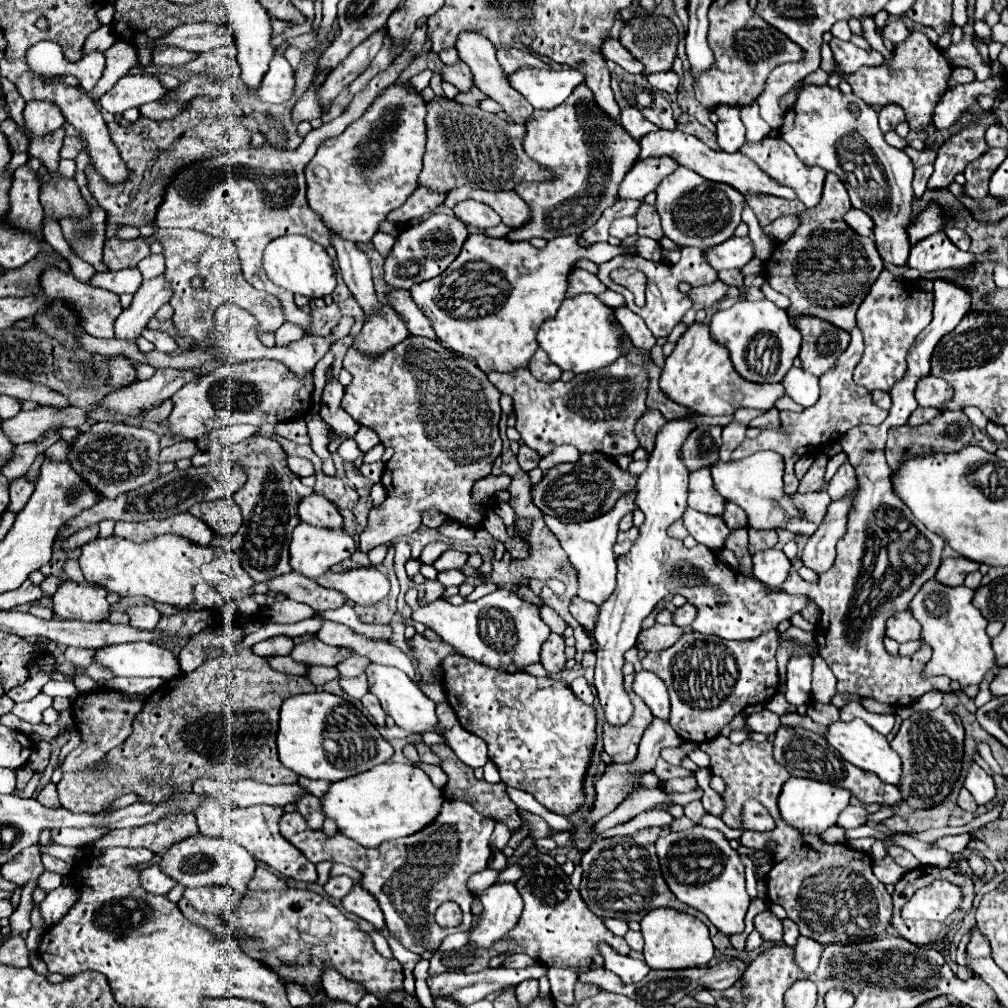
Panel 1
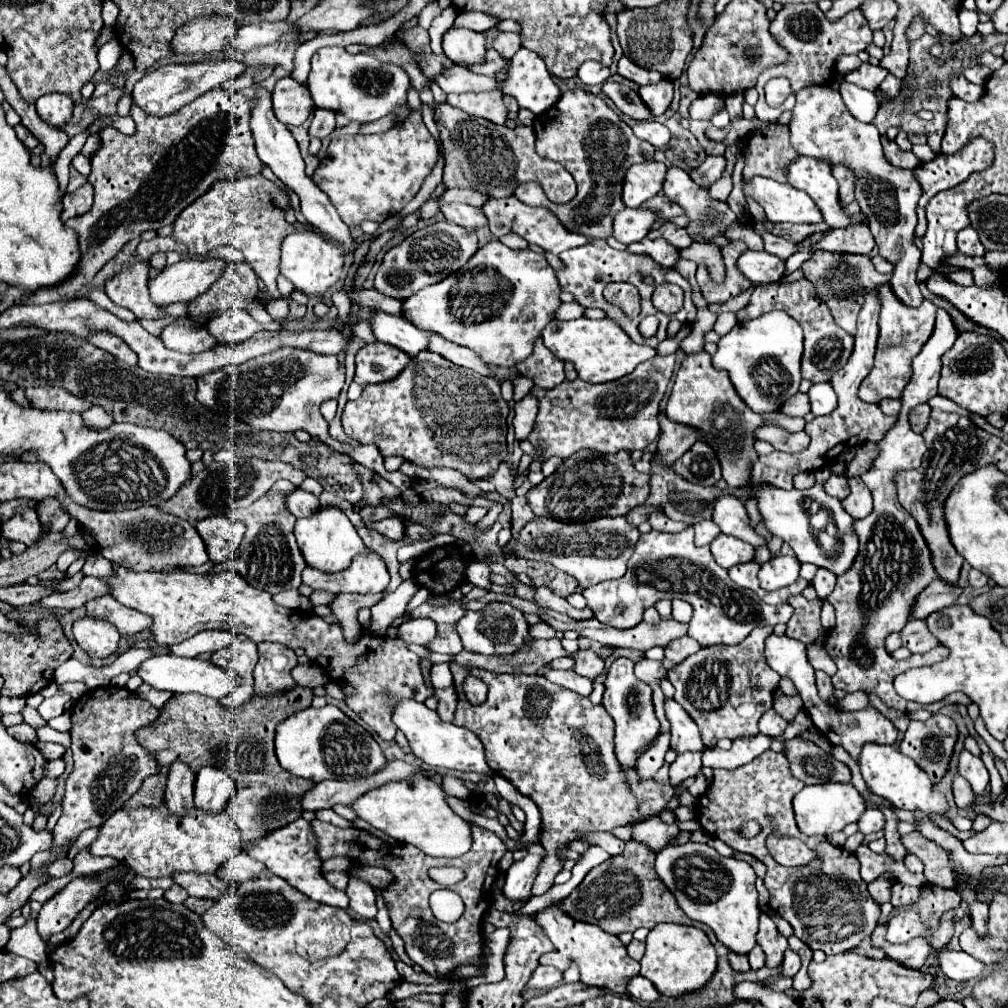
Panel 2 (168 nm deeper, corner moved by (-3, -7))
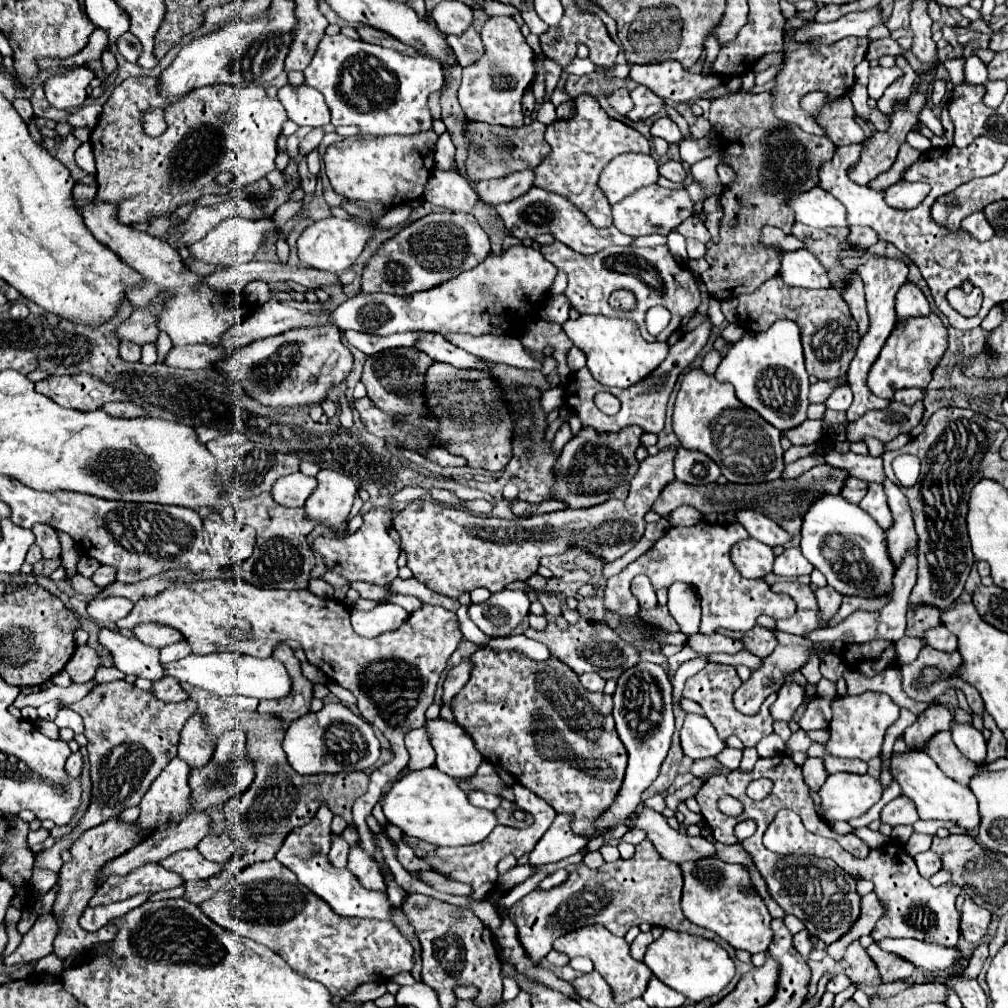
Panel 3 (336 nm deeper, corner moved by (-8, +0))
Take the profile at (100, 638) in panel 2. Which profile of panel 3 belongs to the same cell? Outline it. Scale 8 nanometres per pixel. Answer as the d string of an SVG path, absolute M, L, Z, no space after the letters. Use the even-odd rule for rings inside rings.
M110 628L98 630L98 642L112 654L114 666L124 674L148 678L152 682L164 676L164 670L158 660L158 648L146 646L140 640L122 636L118 630Z

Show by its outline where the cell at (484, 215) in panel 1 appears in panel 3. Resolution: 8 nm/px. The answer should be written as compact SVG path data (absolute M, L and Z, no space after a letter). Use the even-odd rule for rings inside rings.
M434 168L424 190L424 198L450 212L472 212L480 198L462 174Z

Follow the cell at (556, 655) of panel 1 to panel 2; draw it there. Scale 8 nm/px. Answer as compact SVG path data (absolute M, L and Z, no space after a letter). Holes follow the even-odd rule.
M547 669L543 673L549 681L553 683L559 683L563 685L565 689L573 691L573 693L579 693L579 695L585 695L589 697L591 691L593 691L593 681L591 679L585 679L581 675L577 675L573 669L567 669L567 671L555 671L555 669Z

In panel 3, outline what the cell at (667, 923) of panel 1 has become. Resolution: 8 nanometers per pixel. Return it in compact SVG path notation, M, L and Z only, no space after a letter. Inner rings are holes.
M664 930L662 936L648 946L644 964L658 980L678 990L692 1002L700 1002L708 996L718 994L734 976L734 962L722 946L718 946L714 940L684 934L678 930Z

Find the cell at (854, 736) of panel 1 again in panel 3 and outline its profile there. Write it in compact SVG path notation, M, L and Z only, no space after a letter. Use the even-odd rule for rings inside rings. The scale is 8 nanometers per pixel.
M906 750L900 754L892 754L888 760L888 766L890 766L892 778L898 782L900 790L902 790L902 796L910 798L916 804L918 816L922 820L930 820L930 818L956 820L958 826L964 830L972 830L980 824L978 802L976 802L976 796L972 794L972 790L950 780L926 752Z

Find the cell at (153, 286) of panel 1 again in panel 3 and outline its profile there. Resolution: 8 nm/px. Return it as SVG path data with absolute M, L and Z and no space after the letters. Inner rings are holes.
M242 216L226 218L220 222L214 230L210 230L202 240L194 242L190 246L190 256L204 264L214 266L234 266L234 264L246 264L254 258L254 254L262 246L262 236L266 230L276 228L276 222L272 218L260 218L260 220L244 220Z

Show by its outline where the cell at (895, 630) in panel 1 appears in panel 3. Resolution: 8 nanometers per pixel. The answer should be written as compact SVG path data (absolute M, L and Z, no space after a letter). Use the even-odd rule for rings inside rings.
M938 624L938 628L930 628L930 632L926 632L926 638L924 638L924 644L926 646L932 646L936 650L944 650L944 652L952 652L958 648L958 638L948 632L942 624Z

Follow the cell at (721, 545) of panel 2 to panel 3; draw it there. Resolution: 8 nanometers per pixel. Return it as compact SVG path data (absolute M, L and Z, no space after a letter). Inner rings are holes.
M754 538L740 540L738 544L734 544L730 554L734 566L744 578L760 578L772 570L772 548Z

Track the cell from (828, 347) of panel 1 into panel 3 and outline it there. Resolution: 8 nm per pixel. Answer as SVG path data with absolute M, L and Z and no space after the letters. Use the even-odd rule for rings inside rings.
M774 276L772 280L764 282L756 292L738 296L738 324L744 330L766 330L778 318L794 320L800 326L808 374L814 374L818 380L832 380L846 374L848 364L858 348L860 334L854 318L848 312L846 302L840 298L836 288L790 288L786 284L780 284L780 278Z

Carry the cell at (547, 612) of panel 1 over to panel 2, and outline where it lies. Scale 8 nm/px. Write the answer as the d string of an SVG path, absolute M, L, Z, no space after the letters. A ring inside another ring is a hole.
M539 621L539 623L535 623L535 625L529 627L529 635L531 635L533 639L551 639L551 637L557 635L557 631L555 631L549 623Z

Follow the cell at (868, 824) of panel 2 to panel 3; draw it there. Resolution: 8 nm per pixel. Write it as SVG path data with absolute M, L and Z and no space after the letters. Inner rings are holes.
M898 796L892 802L888 802L880 812L880 822L898 826L898 824L914 824L918 820L918 812L912 800Z

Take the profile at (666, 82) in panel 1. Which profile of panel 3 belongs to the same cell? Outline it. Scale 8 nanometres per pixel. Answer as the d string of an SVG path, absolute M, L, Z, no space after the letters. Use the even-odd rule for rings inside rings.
M646 86L634 88L630 96L634 100L634 110L626 114L630 120L646 120L664 108L664 100L658 94L650 92L650 88Z

